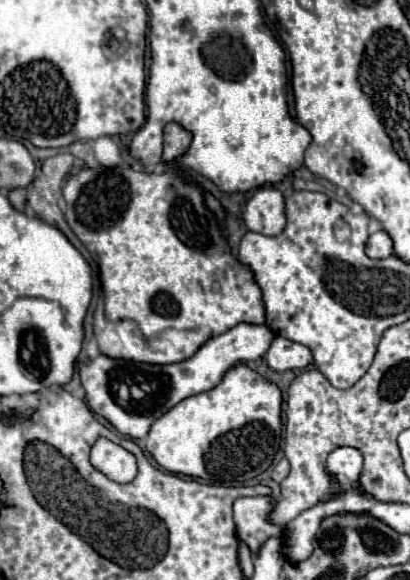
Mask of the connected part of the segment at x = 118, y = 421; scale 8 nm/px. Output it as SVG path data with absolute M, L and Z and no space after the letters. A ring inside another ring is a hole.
M237 324L229 332L205 342L185 362L157 366L157 364L141 364L131 360L113 360L109 356L99 354L89 362L79 364L79 376L87 392L87 404L97 416L111 422L127 438L145 438L151 424L159 416L163 416L183 398L215 388L221 382L223 374L233 364L261 358L269 350L271 340L273 340L273 332L265 324ZM121 382L127 384L129 398L135 402L121 402Z

